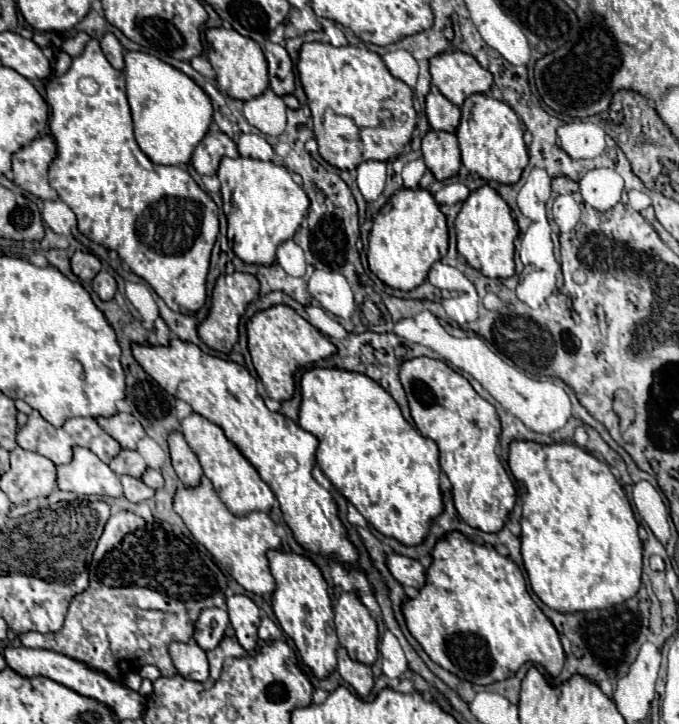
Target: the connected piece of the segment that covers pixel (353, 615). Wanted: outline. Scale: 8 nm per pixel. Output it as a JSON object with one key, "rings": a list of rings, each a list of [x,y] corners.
{"rings":[[[342,593],[334,607],[334,623],[340,645],[352,661],[374,665],[378,659],[378,629],[370,611],[354,593]]]}

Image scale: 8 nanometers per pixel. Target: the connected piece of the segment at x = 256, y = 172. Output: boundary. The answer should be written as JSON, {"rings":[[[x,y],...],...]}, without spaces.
{"rings":[[[224,157],[220,161],[218,179],[222,183],[222,209],[228,219],[228,241],[232,241],[232,251],[244,263],[272,265],[276,249],[294,237],[302,219],[308,215],[308,195],[286,167],[274,165],[272,161]]]}

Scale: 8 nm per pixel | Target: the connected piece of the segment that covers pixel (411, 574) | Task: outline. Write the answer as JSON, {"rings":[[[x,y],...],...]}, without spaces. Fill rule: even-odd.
{"rings":[[[388,555],[388,569],[390,573],[406,587],[414,587],[414,589],[422,589],[424,583],[426,583],[426,571],[424,567],[414,561],[414,559],[408,559],[408,557],[402,557],[402,555]]]}

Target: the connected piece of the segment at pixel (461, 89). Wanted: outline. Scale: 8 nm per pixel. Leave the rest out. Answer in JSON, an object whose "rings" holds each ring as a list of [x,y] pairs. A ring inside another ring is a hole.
{"rings":[[[462,51],[432,57],[430,75],[438,91],[456,107],[460,107],[468,95],[490,93],[492,89],[490,71],[486,71],[472,55]]]}

